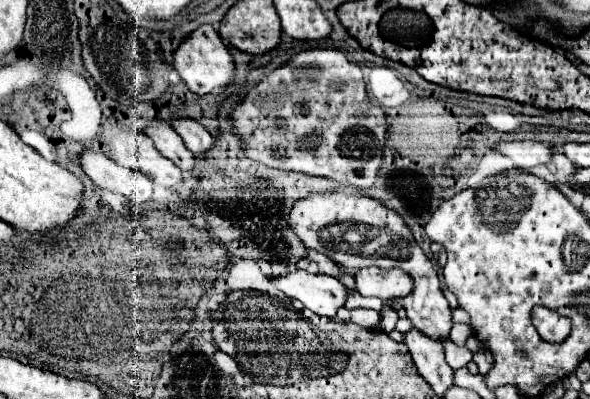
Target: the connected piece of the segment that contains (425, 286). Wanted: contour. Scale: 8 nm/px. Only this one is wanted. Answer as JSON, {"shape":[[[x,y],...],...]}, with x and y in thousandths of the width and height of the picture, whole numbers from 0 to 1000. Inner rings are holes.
{"shape":[[[697,624],[697,639],[693,639],[690,649],[615,644],[615,659],[608,664],[608,674],[612,674],[612,669],[622,669],[622,664],[642,664],[642,669],[666,664],[666,669],[686,674],[686,679],[700,694],[700,729],[697,729],[697,739],[693,739],[690,749],[680,749],[680,764],[683,764],[683,774],[690,779],[693,805],[700,810],[703,825],[710,825],[717,840],[724,840],[724,845],[731,845],[731,850],[737,850],[737,855],[751,855],[751,850],[761,845],[761,830],[764,830],[764,820],[768,820],[768,805],[764,805],[764,774],[761,774],[758,749],[751,744],[741,674],[737,674],[734,654],[731,654],[714,624]]]}

